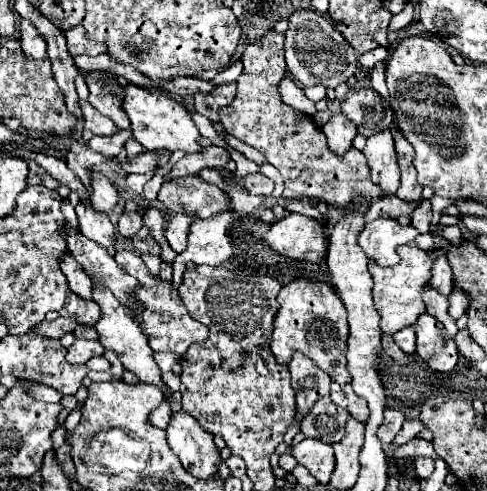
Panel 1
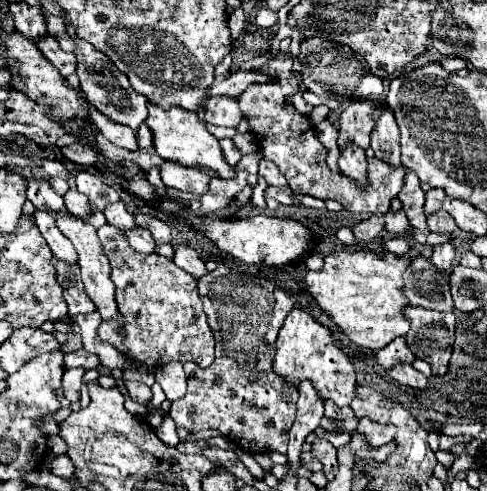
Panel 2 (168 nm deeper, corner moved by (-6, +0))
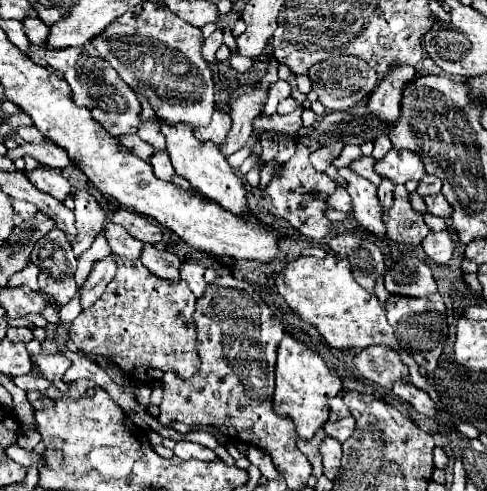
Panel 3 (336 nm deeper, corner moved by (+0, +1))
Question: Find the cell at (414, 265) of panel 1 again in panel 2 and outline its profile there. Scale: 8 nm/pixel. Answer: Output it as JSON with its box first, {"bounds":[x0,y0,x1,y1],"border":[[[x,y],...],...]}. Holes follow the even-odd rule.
{"bounds":[305,251,409,351],"border":[[[333,251],[325,255],[323,261],[325,265],[321,271],[307,271],[305,291],[317,301],[321,311],[325,311],[333,319],[337,329],[341,329],[351,343],[377,351],[387,347],[387,343],[391,343],[395,337],[403,337],[409,331],[409,323],[401,313],[403,305],[407,305],[407,299],[403,291],[399,291],[399,283],[403,283],[401,275],[407,269],[405,265],[409,263],[409,259],[395,257],[389,251],[385,251],[383,257],[369,251]]]}

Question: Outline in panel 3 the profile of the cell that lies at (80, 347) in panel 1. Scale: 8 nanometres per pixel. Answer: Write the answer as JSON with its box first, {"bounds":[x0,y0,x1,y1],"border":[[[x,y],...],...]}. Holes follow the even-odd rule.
{"bounds":[31,354,73,386],"border":[[[39,354],[39,356],[33,356],[31,358],[33,364],[43,372],[45,378],[53,380],[55,386],[61,386],[61,378],[65,374],[65,370],[73,364],[67,356],[63,354],[57,354],[57,356],[45,356],[45,354]]]}

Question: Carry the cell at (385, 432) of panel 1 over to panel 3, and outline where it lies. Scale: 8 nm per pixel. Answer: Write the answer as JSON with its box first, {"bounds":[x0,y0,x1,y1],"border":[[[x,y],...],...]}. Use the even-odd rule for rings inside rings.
{"bounds":[323,416,355,442],"border":[[[347,416],[347,418],[343,418],[343,420],[339,420],[339,422],[325,422],[323,424],[323,428],[325,428],[325,432],[331,436],[331,438],[335,438],[335,440],[339,440],[339,442],[345,442],[351,434],[353,434],[353,426],[355,426],[355,422],[353,422],[353,416]]]}

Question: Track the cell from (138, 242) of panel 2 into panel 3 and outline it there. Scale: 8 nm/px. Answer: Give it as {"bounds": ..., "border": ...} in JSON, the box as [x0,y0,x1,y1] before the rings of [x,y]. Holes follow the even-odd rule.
{"bounds":[141,244,181,280],"border":[[[143,244],[141,250],[141,262],[157,276],[165,280],[177,280],[179,278],[179,268],[181,260],[169,252],[169,250],[157,250],[153,244]]]}

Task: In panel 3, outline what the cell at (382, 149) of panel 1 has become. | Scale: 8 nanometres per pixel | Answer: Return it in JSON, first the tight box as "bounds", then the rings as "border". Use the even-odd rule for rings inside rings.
{"bounds":[367,66,415,124],"border":[[[395,66],[369,96],[367,112],[377,118],[383,118],[385,124],[393,124],[401,114],[399,108],[401,108],[403,88],[413,78],[415,78],[413,66]]]}

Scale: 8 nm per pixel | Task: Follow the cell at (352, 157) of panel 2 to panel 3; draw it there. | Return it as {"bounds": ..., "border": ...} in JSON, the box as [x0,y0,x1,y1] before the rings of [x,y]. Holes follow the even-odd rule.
{"bounds":[339,166,385,238],"border":[[[351,166],[339,168],[339,176],[347,180],[347,192],[353,198],[353,214],[357,222],[373,232],[377,238],[385,238],[385,226],[381,220],[381,202],[377,188],[363,176],[351,170]]]}

